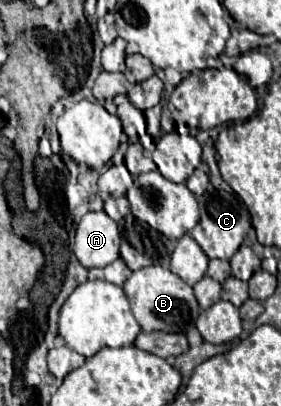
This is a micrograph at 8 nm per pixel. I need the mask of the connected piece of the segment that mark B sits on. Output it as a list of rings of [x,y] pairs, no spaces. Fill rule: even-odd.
[[[146,266],[132,272],[132,276],[124,282],[124,292],[130,300],[134,318],[138,320],[144,332],[154,332],[154,330],[184,332],[190,324],[196,322],[200,312],[192,288],[186,282],[182,282],[178,276],[174,276],[174,272],[162,266]]]

